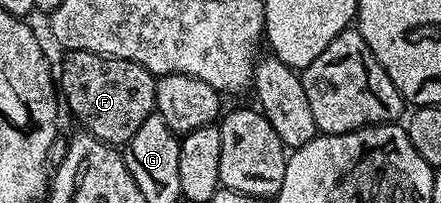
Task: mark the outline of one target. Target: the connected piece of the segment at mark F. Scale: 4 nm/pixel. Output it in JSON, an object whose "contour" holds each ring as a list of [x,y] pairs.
{"contour":[[[70,50],[63,55],[64,63],[58,66],[58,90],[62,102],[81,122],[83,129],[110,146],[123,147],[142,120],[156,109],[156,78],[136,62],[121,58],[104,58],[94,52]]]}

